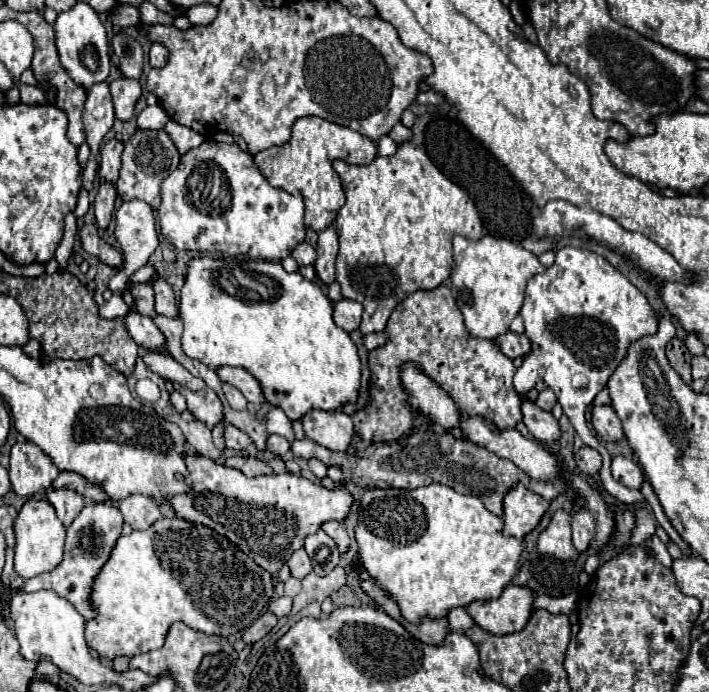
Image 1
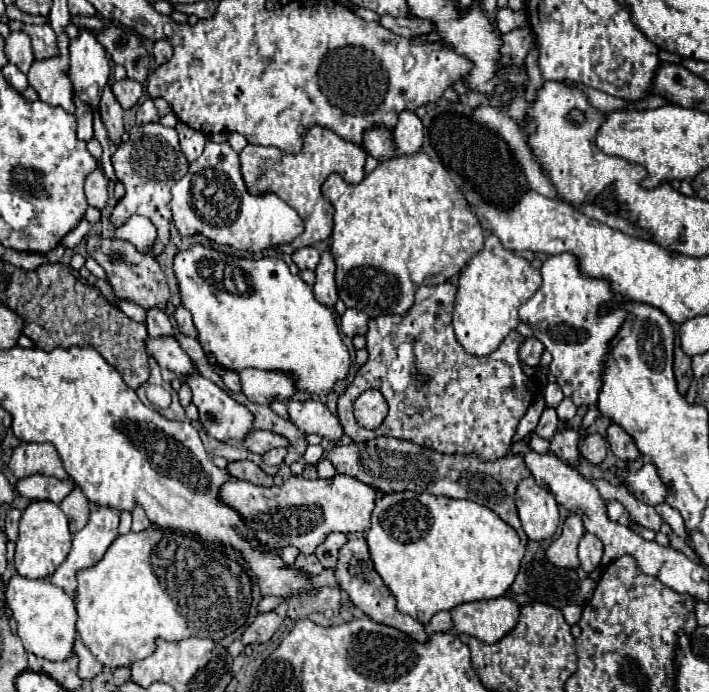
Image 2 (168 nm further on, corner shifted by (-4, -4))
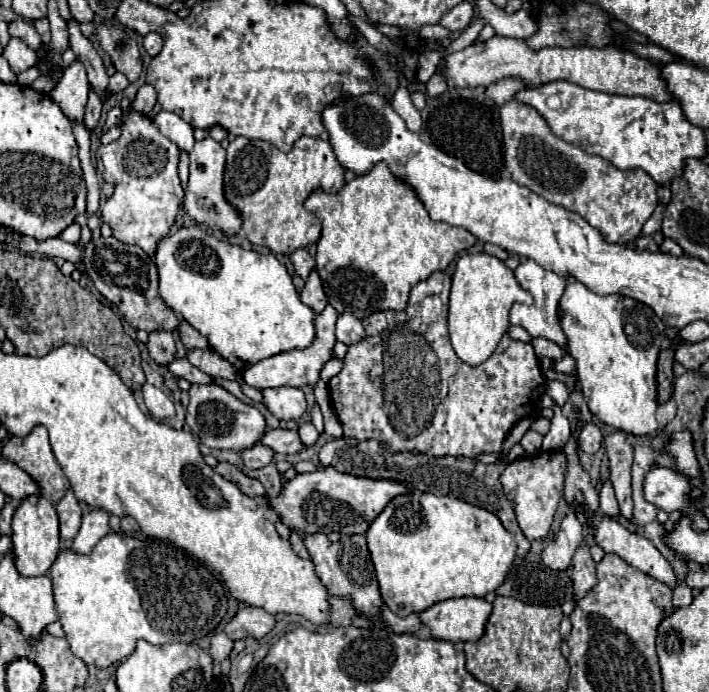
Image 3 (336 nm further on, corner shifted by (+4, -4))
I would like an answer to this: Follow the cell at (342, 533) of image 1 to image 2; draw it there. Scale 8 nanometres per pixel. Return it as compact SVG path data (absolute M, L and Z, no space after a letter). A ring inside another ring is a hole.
M349 536L347 544L339 550L339 562L337 562L337 568L335 568L335 576L337 576L337 582L341 586L341 590L345 590L349 594L349 598L353 600L353 604L363 612L367 614L371 620L379 622L379 624L387 624L387 626L393 626L405 634L409 634L413 640L417 642L427 642L429 636L425 632L425 626L417 620L413 620L411 616L405 616L401 614L397 608L395 608L395 596L391 594L391 590L383 584L383 580L379 578L379 574L375 572L373 568L373 562L369 558L369 550L367 550L367 542L365 538L361 536Z

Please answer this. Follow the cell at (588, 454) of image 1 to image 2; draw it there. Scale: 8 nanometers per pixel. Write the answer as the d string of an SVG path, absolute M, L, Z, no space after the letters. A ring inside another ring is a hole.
M591 434L585 438L583 446L579 448L579 452L583 454L583 458L587 462L591 462L593 466L599 466L603 460L605 460L605 454L607 454L607 444L605 444L605 438L599 436L599 434Z

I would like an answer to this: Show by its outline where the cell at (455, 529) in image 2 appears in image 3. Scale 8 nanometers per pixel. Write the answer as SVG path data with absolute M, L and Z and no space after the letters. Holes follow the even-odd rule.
M417 490L395 496L385 506L385 510L373 520L367 530L367 546L381 588L381 598L397 616L423 612L429 606L449 598L483 598L487 592L495 592L505 582L517 550L513 534L503 528L501 520L493 512L471 506L459 498L433 496L429 492Z

